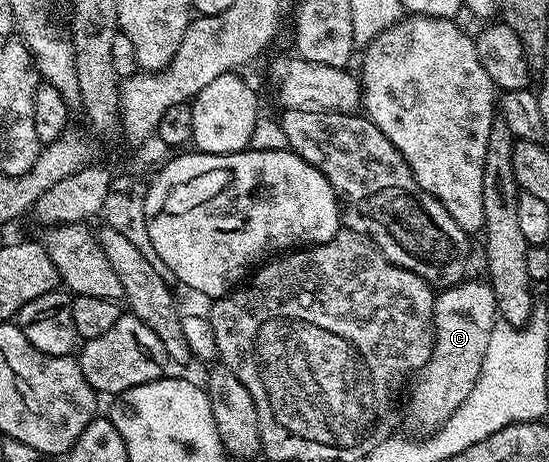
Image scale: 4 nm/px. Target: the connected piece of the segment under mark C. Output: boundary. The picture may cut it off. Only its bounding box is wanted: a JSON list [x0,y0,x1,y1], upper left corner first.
[410,277,499,433]

